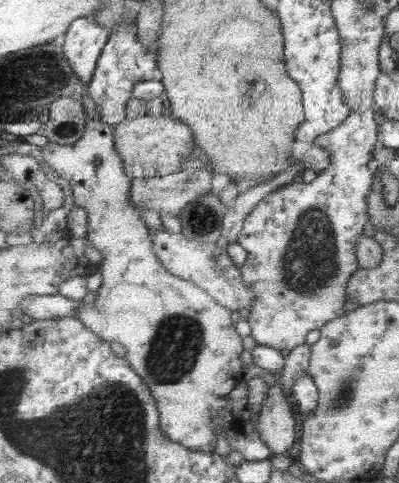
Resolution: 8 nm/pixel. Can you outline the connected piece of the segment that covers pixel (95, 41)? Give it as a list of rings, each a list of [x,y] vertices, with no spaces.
[[[94,17],[80,18],[70,24],[63,50],[84,86],[90,84],[110,34],[112,30],[98,23]]]

